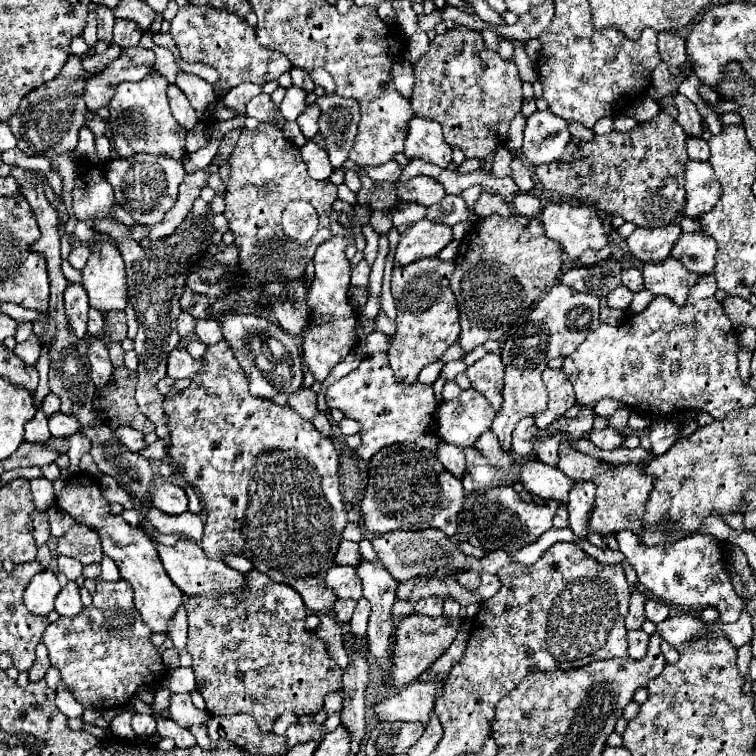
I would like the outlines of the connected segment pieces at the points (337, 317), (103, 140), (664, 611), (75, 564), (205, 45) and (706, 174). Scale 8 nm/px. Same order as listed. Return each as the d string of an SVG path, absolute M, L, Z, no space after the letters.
M340 235L330 237L326 243L322 243L316 249L314 255L314 267L316 267L316 279L306 295L310 319L306 329L302 331L302 359L308 371L314 375L316 381L324 381L326 375L332 371L336 363L340 363L346 355L350 355L356 347L358 335L358 311L348 301L348 287L350 287L350 263L344 255L346 239Z
M102 135L102 137L96 137L95 145L98 155L100 155L100 158L104 162L111 159L112 145L110 139L106 135Z
M648 599L646 601L646 619L652 621L654 625L668 619L668 615L670 615L670 607L666 603L660 603L660 599Z
M58 557L56 563L58 563L58 571L64 573L70 581L76 581L82 575L84 565L80 565L80 561L76 561L72 557Z
M186 5L172 19L170 33L174 41L178 43L180 55L186 63L210 65L212 69L220 73L220 79L214 85L214 93L218 99L222 99L232 87L244 81L264 85L272 79L278 79L284 73L290 73L292 69L292 63L282 53L272 53L258 45L254 29L242 17L226 13L226 11L218 11L212 7Z
M692 161L686 163L686 217L698 217L710 211L722 195L722 187L712 171L712 165L706 161Z

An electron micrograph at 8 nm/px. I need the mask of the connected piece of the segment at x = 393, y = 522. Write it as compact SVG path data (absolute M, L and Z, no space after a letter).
M396 443L380 449L370 459L368 469L368 485L362 499L362 521L366 529L374 535L388 531L418 531L418 529L440 529L446 535L456 533L458 511L464 503L464 487L462 481L456 479L450 471L442 467L436 455L428 449L418 449L414 443Z

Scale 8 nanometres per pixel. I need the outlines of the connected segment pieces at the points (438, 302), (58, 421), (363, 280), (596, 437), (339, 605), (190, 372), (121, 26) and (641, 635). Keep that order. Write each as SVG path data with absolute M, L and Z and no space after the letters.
M438 257L418 259L416 263L410 263L406 267L394 267L392 271L392 297L396 301L398 317L388 355L394 375L404 383L414 383L420 369L438 361L460 335L458 307L448 285L452 273L454 261L442 261Z
M56 413L50 417L50 433L54 437L70 437L74 433L82 433L82 425L76 419L72 419L72 415Z
M362 259L354 269L352 269L352 285L360 289L368 289L368 275L370 275L370 265Z
M606 427L606 429L602 429L602 431L596 431L596 429L592 429L590 433L588 433L588 439L596 445L596 447L600 447L600 449L616 449L616 447L620 447L622 445L622 435L618 433L618 431L614 431L612 427Z
M338 599L336 601L336 621L338 623L348 623L352 613L354 613L356 601L354 599Z
M176 349L168 355L168 375L172 379L192 379L204 369L204 359L194 359L188 351Z
M116 19L114 23L114 43L122 47L134 47L142 37L142 31L138 29L136 23L128 19Z
M642 629L628 631L628 653L632 659L642 659L646 655L650 635L646 635Z

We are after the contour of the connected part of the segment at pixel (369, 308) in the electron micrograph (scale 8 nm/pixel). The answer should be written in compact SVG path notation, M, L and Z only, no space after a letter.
M369 296L365 307L360 311L361 316L374 319L380 311L380 296Z

